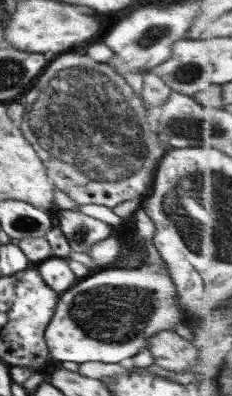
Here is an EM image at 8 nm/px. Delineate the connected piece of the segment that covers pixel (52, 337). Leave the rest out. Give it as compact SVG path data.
M154 239L143 240L147 261L137 269L104 267L100 272L86 275L70 289L59 294L54 316L45 330L45 339L53 365L61 362L119 363L147 348L148 337L161 330L171 330L178 322L186 320L186 313L179 304L175 284L166 269Z

